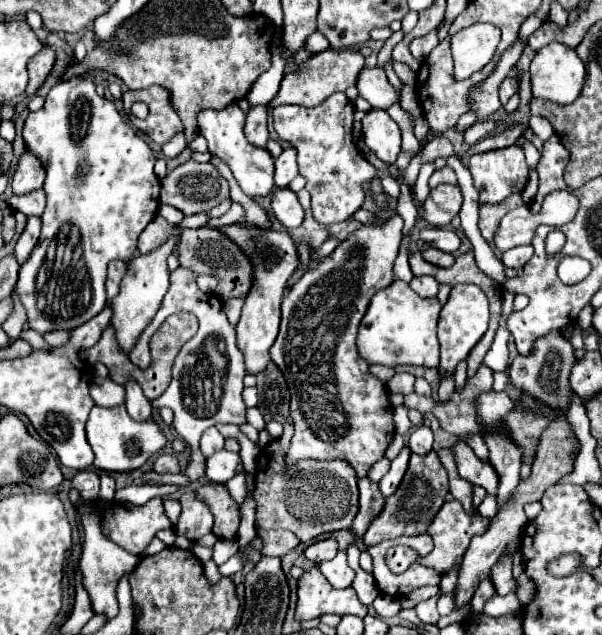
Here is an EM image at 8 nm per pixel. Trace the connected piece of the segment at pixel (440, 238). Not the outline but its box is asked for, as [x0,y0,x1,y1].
[421,229,461,253]

